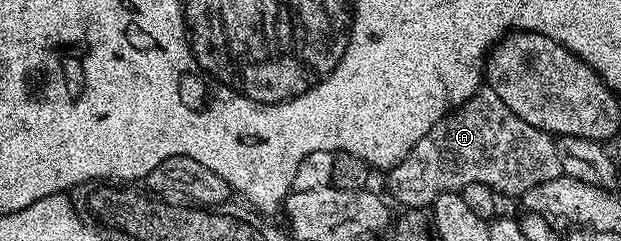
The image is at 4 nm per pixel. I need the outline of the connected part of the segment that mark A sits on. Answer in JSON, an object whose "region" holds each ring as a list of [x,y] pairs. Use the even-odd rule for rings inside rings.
{"region":[[[478,91],[471,99],[467,99],[462,105],[457,106],[452,113],[448,113],[411,151],[406,153],[405,158],[395,168],[388,170],[389,193],[388,196],[394,202],[405,205],[409,209],[421,209],[428,206],[441,193],[455,193],[467,183],[487,183],[493,192],[498,195],[520,198],[531,187],[539,183],[547,183],[551,179],[562,176],[561,164],[559,163],[559,151],[556,140],[542,129],[531,127],[531,123],[523,123],[499,95],[488,91]]]}

